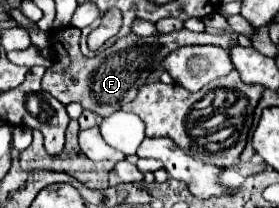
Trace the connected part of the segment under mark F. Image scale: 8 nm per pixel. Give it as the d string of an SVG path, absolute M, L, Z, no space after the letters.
M68 25L62 29L50 29L50 49L52 49L52 65L42 77L42 89L54 95L62 105L68 105L72 101L80 103L84 109L78 123L80 129L90 129L102 123L102 117L108 117L122 109L122 105L130 103L138 87L142 87L152 71L160 67L164 57L172 53L178 47L184 45L220 45L220 47L232 47L234 41L232 37L226 35L212 35L212 33L194 33L188 29L172 31L166 35L150 35L150 37L140 37L136 33L128 33L128 37L120 37L114 45L106 47L100 57L88 59L80 53L78 47L78 37L80 29Z

